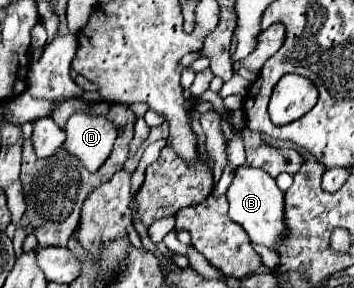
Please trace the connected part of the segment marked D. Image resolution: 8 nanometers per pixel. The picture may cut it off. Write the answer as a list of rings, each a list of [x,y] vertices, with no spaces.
[[[77,112],[67,120],[65,134],[67,150],[77,156],[89,172],[97,172],[113,148],[117,128],[103,116]]]

